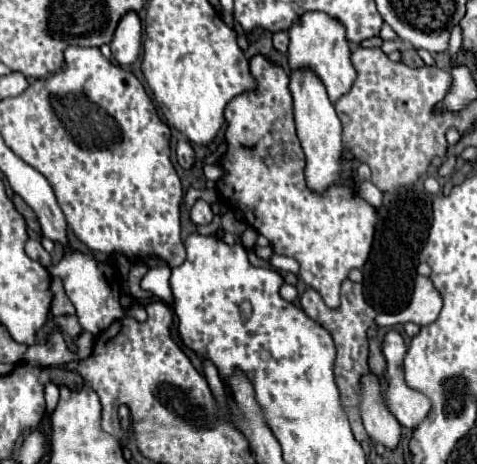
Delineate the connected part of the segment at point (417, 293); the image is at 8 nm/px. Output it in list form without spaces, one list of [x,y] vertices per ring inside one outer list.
[[[417,275],[410,305],[396,315],[378,315],[376,325],[378,327],[392,327],[396,323],[416,323],[416,325],[428,325],[438,317],[442,309],[442,297],[438,297],[438,291],[432,287],[429,277]]]

